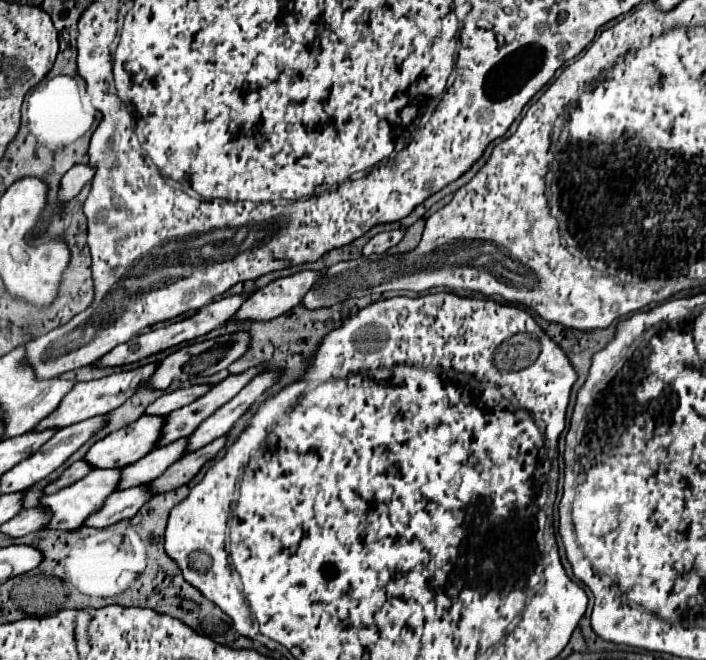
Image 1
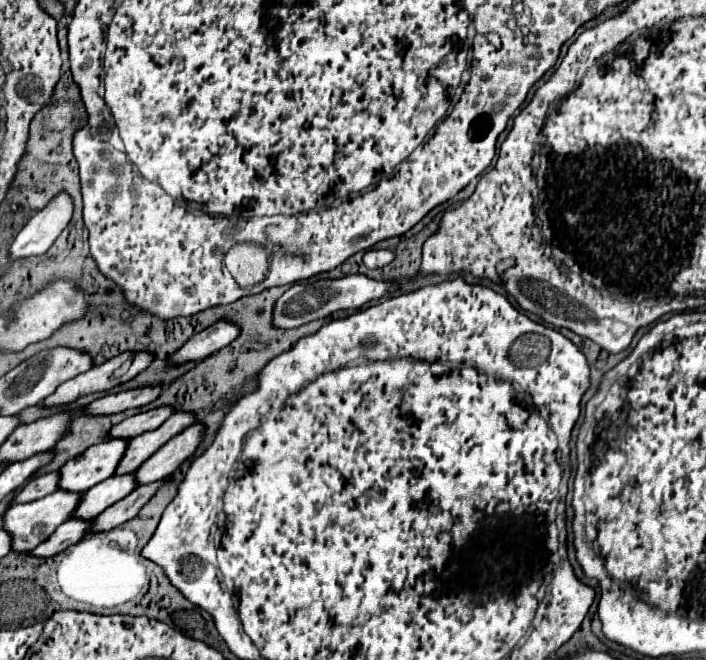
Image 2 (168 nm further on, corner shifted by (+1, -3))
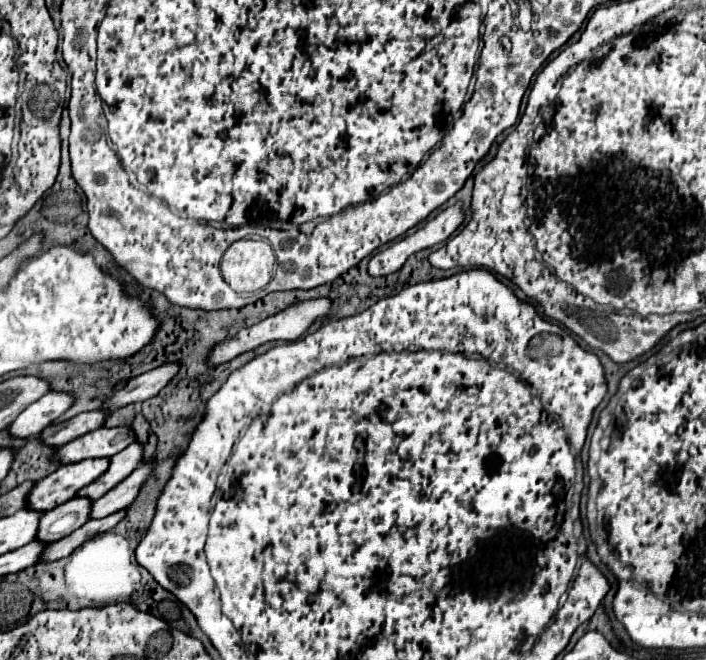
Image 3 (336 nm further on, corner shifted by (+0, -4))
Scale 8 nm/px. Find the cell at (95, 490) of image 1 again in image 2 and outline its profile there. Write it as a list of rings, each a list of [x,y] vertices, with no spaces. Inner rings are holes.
[[[50,493],[48,497],[42,497],[40,501],[32,501],[32,503],[24,503],[24,505],[12,505],[4,517],[2,517],[2,529],[6,533],[10,533],[10,549],[12,551],[30,551],[36,545],[40,545],[40,541],[44,541],[44,537],[48,537],[48,533],[56,531],[56,525],[60,525],[64,519],[68,519],[68,513],[72,513],[72,509],[76,507],[76,499],[80,499],[80,493]]]

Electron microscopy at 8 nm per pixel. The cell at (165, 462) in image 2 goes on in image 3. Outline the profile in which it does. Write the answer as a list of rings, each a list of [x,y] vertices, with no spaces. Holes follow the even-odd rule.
[[[153,458],[139,464],[123,482],[119,482],[113,490],[109,490],[105,496],[93,502],[91,518],[105,518],[121,508],[127,508],[129,502],[133,502],[133,498],[137,496],[137,490],[141,490],[141,482],[145,482],[145,478],[149,476],[149,470],[153,470],[149,462],[153,462]]]

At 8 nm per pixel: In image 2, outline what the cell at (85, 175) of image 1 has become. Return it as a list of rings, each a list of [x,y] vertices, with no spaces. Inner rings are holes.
[[[58,193],[56,199],[48,203],[42,211],[38,211],[24,229],[16,235],[10,245],[8,259],[18,261],[32,255],[44,255],[62,229],[68,225],[72,217],[72,199],[66,193]]]

